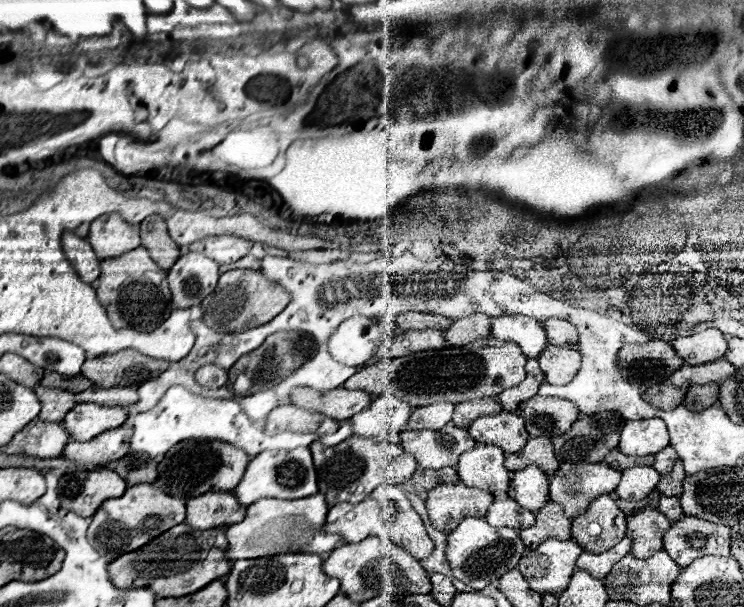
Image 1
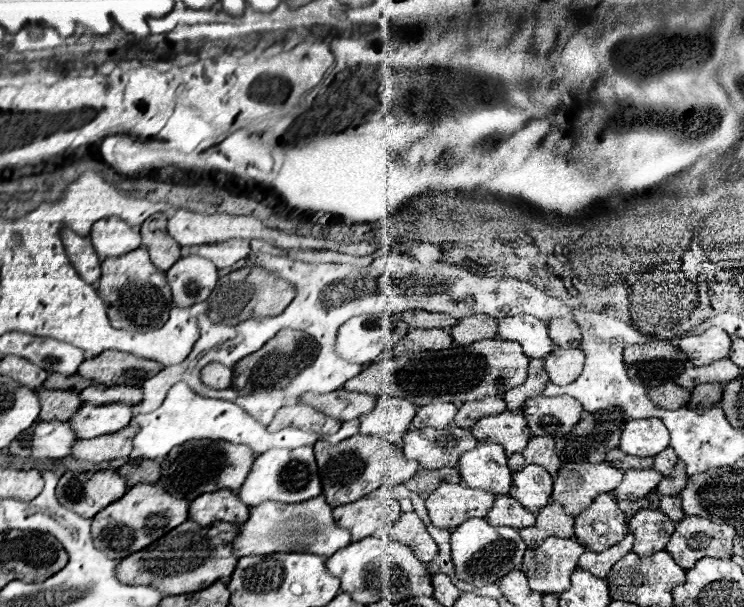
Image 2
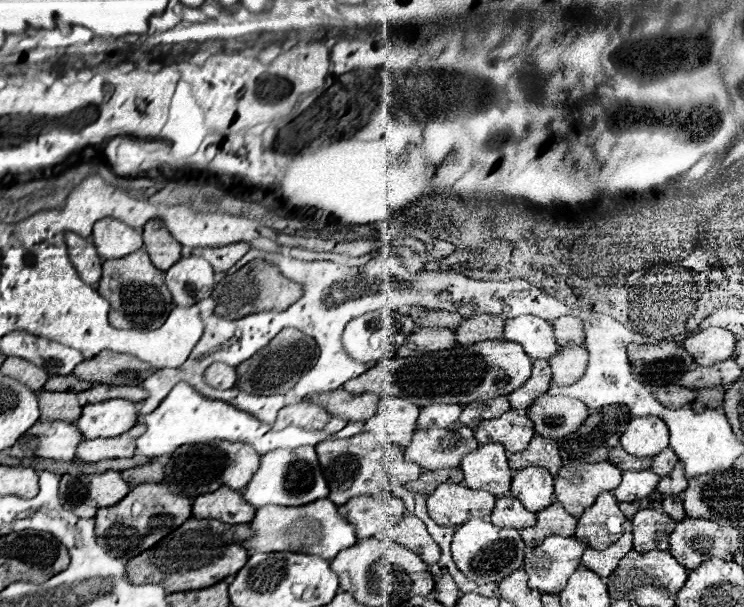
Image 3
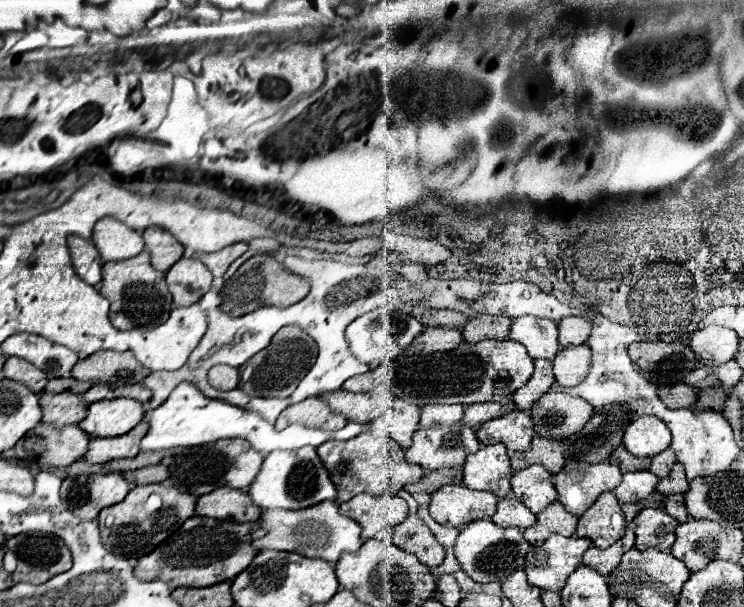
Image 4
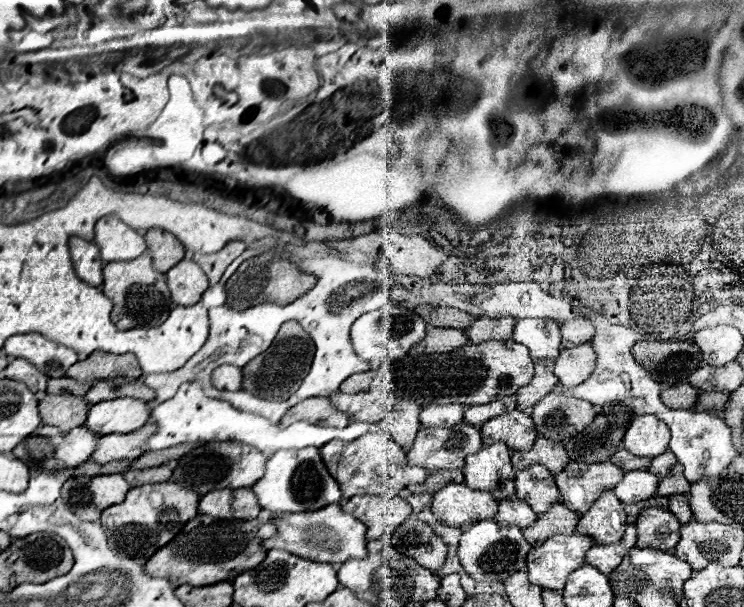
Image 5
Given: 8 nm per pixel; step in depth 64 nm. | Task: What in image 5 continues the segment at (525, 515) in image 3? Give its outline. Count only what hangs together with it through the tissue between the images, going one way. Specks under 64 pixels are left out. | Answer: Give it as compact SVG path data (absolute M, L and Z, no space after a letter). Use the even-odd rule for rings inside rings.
M520 498L514 500L500 500L498 504L498 512L494 516L496 522L500 522L500 526L510 526L516 524L520 528L524 526L532 526L532 522L536 522L536 512Z

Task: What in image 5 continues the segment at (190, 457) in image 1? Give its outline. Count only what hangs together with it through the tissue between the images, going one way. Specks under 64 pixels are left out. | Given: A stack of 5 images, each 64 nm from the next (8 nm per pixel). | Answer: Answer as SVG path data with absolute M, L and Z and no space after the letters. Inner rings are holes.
M212 442L192 450L188 456L180 458L174 476L182 486L196 490L198 494L208 494L222 488L246 488L254 486L266 472L268 458L256 448L242 442Z

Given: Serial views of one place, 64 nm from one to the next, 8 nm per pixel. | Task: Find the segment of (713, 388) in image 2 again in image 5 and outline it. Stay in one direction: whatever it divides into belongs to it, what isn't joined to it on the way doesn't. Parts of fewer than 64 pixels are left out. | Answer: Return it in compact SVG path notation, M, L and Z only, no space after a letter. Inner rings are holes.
M702 392L698 398L698 404L696 404L696 410L722 416L726 402L728 402L728 394L724 394L724 392Z

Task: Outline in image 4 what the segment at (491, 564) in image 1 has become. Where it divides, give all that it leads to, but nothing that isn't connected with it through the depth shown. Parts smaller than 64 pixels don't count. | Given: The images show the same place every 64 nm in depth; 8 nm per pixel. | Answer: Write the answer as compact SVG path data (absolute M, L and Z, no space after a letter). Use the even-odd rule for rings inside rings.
M474 520L460 530L454 550L462 570L474 582L502 582L508 574L512 574L512 570L524 568L524 558L530 544L524 540L520 528L500 528L492 520Z

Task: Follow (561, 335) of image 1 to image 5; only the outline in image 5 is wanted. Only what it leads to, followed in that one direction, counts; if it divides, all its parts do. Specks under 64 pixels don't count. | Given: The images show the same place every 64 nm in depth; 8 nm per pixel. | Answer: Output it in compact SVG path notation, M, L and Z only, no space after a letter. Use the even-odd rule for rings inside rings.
M574 318L562 324L562 348L578 346L580 342L590 342L594 334L594 324L588 318Z

